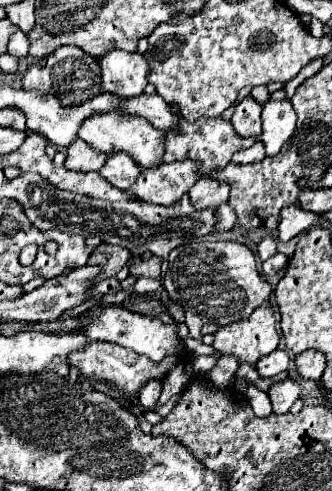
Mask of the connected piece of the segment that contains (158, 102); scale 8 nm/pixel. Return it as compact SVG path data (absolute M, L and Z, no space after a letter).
M139 95L135 99L121 99L127 111L135 111L135 115L147 119L155 129L161 131L177 131L179 117L173 113L171 105L167 105L161 95Z

